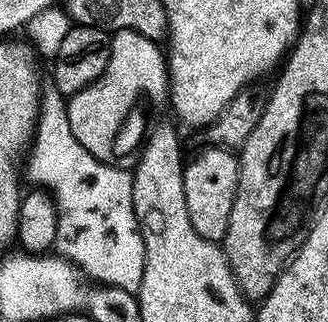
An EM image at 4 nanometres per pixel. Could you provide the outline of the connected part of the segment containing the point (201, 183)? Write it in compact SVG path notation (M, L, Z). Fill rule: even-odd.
M203 147L203 152L194 161L182 169L184 174L184 202L188 202L188 218L192 218L192 227L200 238L220 242L228 230L228 218L232 218L232 202L238 193L238 156L231 149Z

